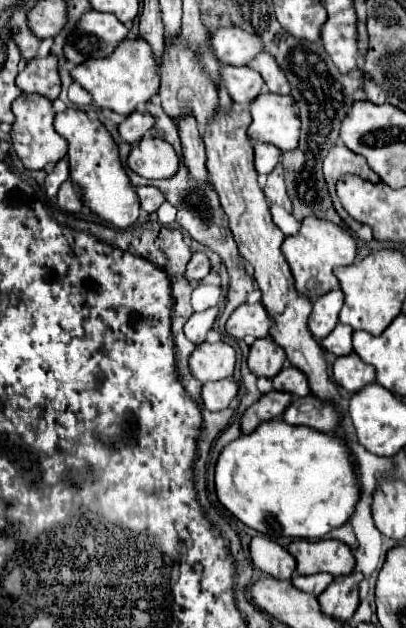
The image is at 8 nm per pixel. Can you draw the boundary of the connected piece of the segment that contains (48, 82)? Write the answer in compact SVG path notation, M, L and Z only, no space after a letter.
M48 54L46 58L30 60L26 68L18 74L16 86L24 94L40 94L54 102L60 94L60 76L58 76L58 60Z

